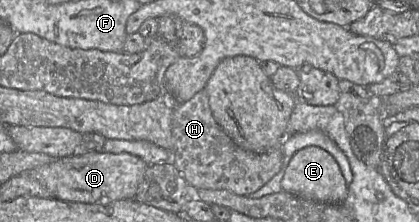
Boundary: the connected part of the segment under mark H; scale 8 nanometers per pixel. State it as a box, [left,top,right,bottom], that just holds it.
[171,89,282,196]

